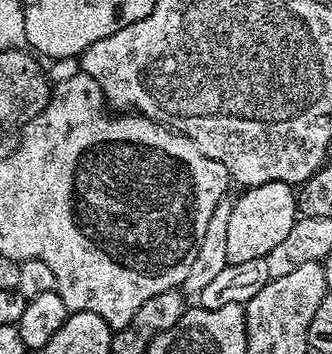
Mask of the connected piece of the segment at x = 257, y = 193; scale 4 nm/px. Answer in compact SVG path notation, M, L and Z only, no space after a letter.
M266 182L253 188L244 188L241 193L240 197L238 195L235 197L230 214L230 226L226 233L226 258L229 264L264 259L270 254L270 250L274 250L274 246L278 246L278 242L282 242L282 238L286 238L286 234L290 234L298 219L296 192L291 184Z

